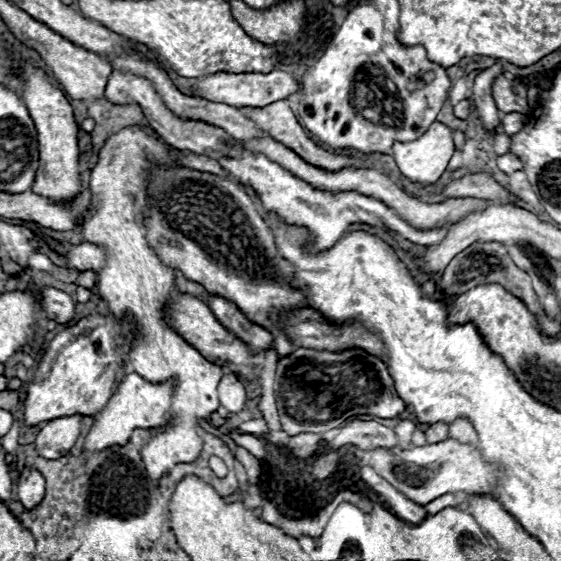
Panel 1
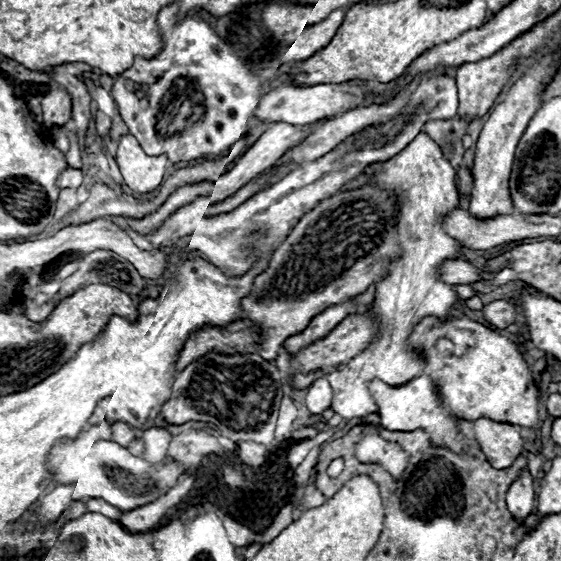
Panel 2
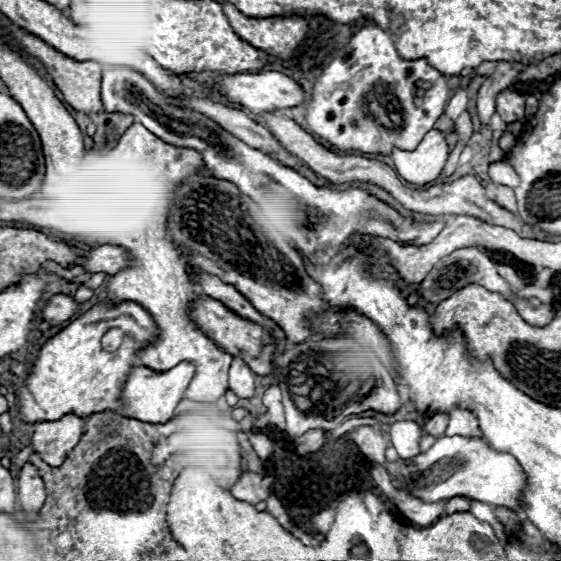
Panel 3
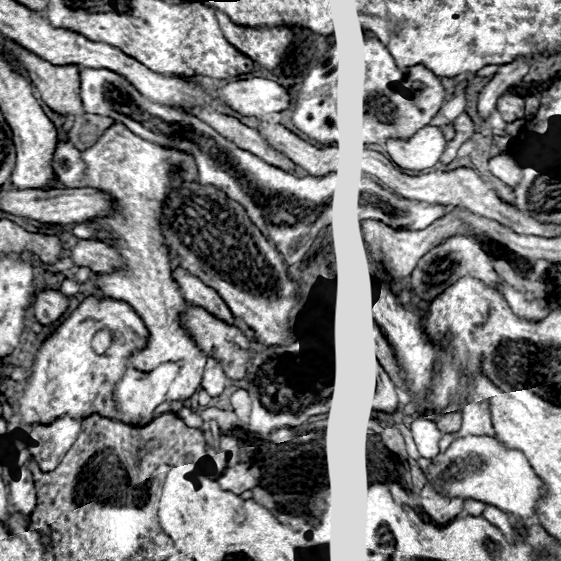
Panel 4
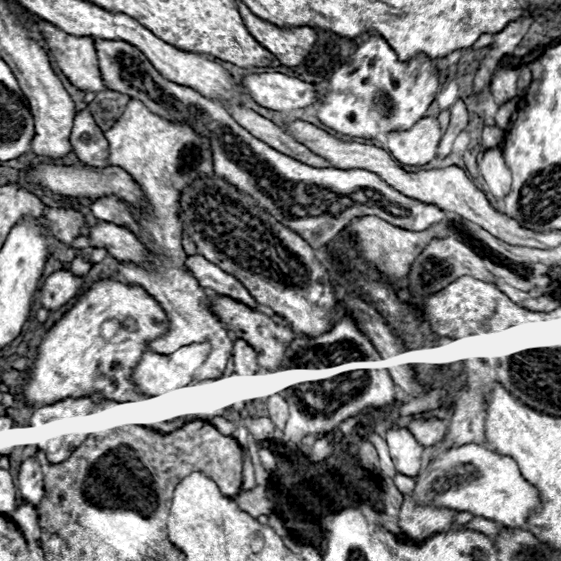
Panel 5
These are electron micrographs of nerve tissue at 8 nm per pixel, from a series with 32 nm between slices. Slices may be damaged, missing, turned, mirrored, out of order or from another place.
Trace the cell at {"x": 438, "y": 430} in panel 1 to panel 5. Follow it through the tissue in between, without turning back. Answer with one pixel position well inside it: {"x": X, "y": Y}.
{"x": 429, "y": 432}

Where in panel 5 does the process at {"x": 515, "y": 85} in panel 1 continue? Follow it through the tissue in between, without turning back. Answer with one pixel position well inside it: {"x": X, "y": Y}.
{"x": 504, "y": 85}

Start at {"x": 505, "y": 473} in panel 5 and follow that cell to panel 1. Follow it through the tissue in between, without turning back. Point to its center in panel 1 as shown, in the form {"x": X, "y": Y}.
{"x": 424, "y": 474}

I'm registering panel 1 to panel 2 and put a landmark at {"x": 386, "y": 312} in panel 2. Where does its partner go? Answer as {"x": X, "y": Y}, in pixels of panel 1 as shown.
{"x": 166, "y": 300}

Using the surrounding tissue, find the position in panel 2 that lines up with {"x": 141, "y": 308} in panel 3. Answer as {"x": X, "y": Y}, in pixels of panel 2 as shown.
{"x": 417, "y": 321}

